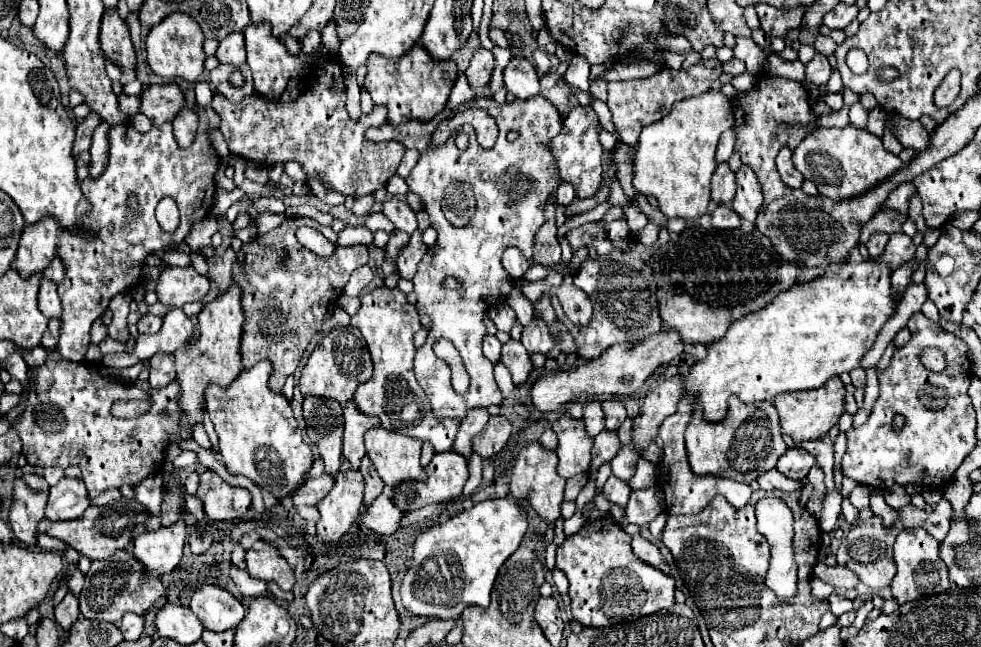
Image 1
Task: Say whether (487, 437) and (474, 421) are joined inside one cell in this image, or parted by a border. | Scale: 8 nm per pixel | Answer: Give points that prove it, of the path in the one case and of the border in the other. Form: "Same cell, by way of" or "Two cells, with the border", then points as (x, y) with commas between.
Two cells, with the border (473, 453), (472, 438), (484, 428), (491, 416)

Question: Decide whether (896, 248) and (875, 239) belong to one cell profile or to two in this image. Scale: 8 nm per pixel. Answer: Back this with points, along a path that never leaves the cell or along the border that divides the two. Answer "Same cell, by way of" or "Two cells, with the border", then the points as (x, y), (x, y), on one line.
Two cells, with the border (877, 260), (878, 256), (881, 256), (882, 252), (884, 252), (885, 250), (886, 244), (889, 240), (889, 235)

